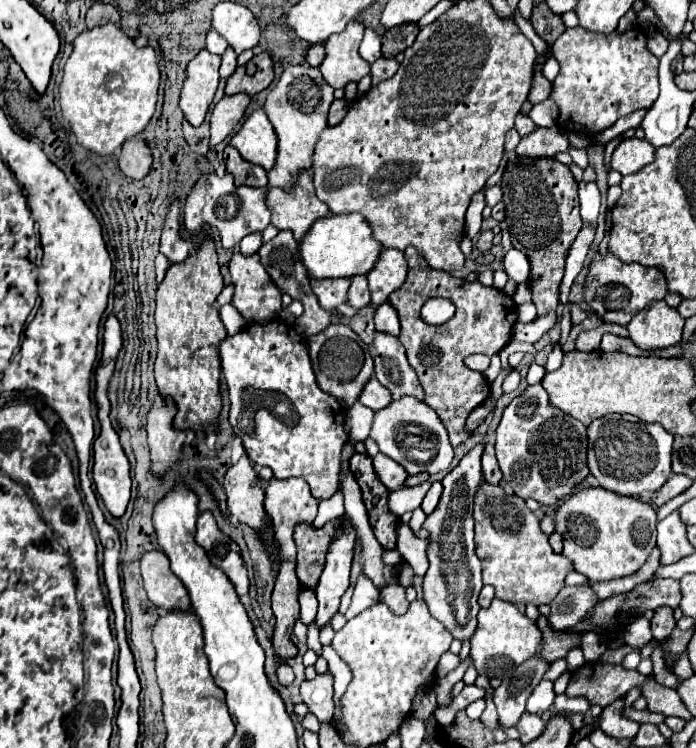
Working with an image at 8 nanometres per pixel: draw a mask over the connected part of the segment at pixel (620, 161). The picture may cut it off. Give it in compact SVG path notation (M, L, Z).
M627 138L615 148L611 158L611 168L625 176L641 170L645 164L651 164L653 158L655 158L655 148L647 140Z

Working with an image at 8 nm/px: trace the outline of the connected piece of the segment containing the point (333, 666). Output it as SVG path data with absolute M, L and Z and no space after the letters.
M323 646L323 658L327 660L328 670L334 677L334 696L335 710L331 725L337 730L341 730L341 705L340 698L344 694L349 682L352 680L352 672L349 667L339 658L338 654L333 648Z

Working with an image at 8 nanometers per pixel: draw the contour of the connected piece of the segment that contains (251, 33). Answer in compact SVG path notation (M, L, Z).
M221 2L213 8L213 28L237 54L259 42L259 24L249 8L237 2Z

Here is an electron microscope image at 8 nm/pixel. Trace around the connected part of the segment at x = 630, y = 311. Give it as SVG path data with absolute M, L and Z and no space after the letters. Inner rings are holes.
M609 250L605 254L597 252L589 264L587 278L583 282L583 302L589 312L597 314L603 322L627 326L631 318L641 312L649 302L663 300L667 294L665 276L661 276L659 268L645 268L641 264L625 264L617 260Z

